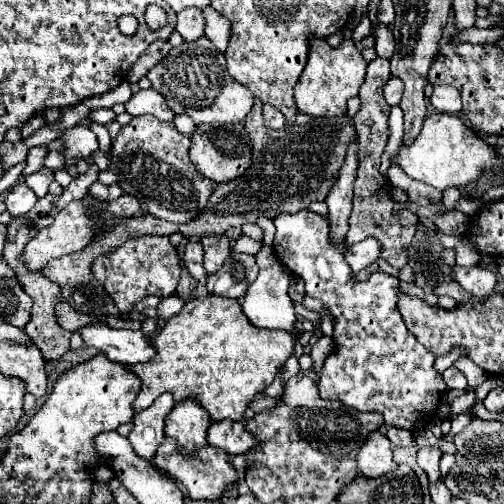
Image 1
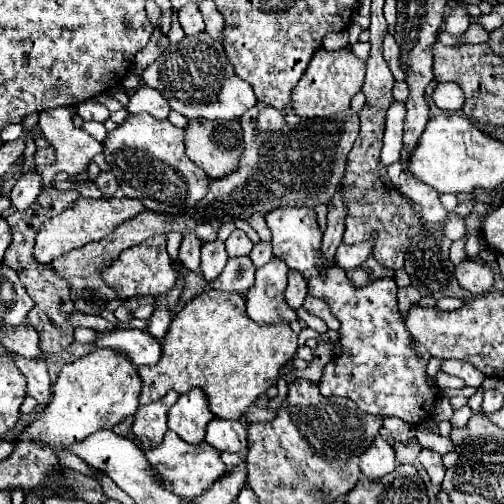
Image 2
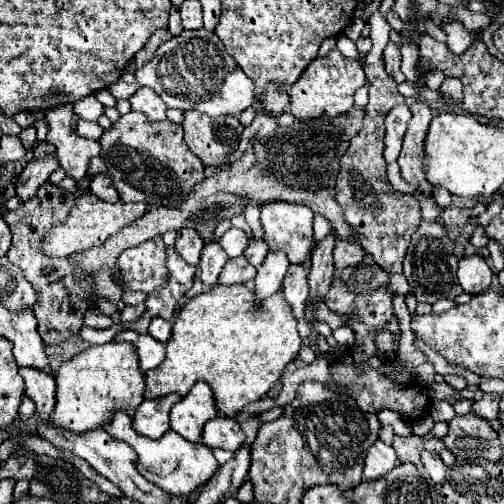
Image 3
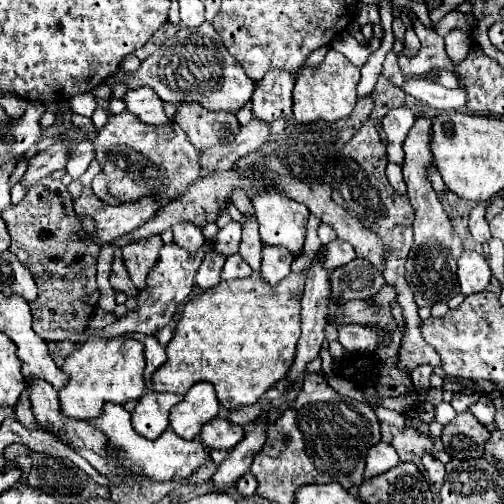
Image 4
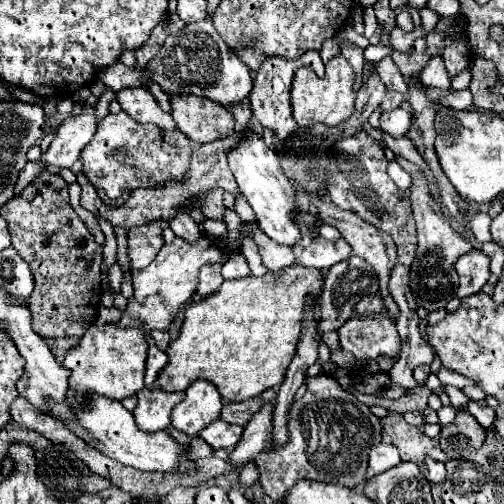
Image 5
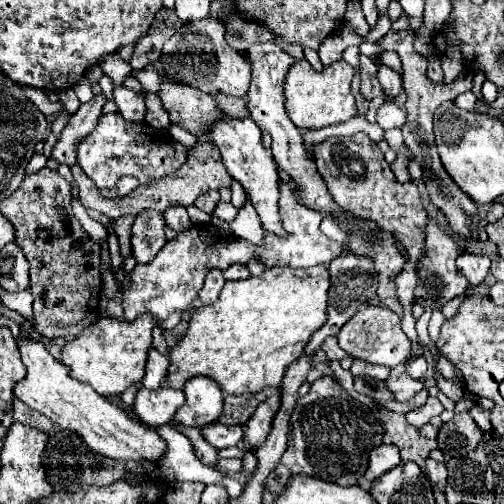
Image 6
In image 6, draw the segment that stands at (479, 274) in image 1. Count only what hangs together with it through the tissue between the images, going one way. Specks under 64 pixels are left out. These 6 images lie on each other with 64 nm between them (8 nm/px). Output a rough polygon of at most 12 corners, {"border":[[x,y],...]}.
{"border":[[464,252],[456,268],[466,276],[470,288],[480,286],[490,270],[490,258]]}

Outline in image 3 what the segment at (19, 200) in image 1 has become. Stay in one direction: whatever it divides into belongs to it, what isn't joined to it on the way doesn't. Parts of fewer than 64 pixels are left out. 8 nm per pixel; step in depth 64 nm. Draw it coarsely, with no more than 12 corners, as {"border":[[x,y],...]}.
{"border":[[56,154],[30,160],[16,180],[28,202],[56,168]]}

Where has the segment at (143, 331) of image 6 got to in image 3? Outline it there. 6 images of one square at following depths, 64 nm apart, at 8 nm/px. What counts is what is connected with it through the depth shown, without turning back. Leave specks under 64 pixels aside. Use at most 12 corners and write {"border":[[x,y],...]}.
{"border":[[132,344],[90,346],[56,372],[48,424],[84,434],[144,400]]}

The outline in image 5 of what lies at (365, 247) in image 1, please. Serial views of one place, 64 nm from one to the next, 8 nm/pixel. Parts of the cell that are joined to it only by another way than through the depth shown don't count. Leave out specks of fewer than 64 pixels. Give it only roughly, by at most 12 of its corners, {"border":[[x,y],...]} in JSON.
{"border":[[300,212],[304,236],[292,250],[296,264],[328,270],[348,260],[352,248],[344,240],[328,242],[309,229],[316,213]]}

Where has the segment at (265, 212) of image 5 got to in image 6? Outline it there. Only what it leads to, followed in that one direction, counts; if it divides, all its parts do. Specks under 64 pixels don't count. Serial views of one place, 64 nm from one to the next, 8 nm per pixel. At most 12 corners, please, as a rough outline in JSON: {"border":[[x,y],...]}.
{"border":[[250,118],[224,120],[210,140],[242,184],[264,230],[282,228],[278,164]]}

